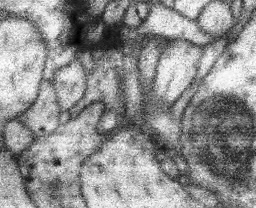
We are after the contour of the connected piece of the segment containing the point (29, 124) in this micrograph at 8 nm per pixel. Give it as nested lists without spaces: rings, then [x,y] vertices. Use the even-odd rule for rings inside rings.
[[[42,79],[35,100],[17,117],[17,121],[31,131],[32,137],[49,134],[57,125],[61,111],[50,81]]]

